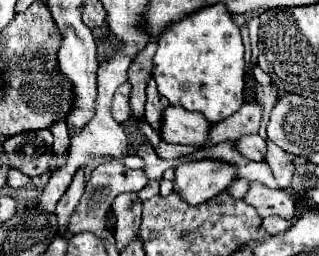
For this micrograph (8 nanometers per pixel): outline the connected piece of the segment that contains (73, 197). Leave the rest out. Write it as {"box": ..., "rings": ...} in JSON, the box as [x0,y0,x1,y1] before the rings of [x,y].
{"box":[56,167,84,233],"rings":[[[84,167],[76,171],[70,187],[66,189],[64,197],[56,203],[56,217],[58,217],[58,225],[60,225],[60,231],[64,233],[66,231],[66,223],[68,223],[68,217],[72,215],[74,207],[78,205],[82,193],[84,193]]]}

